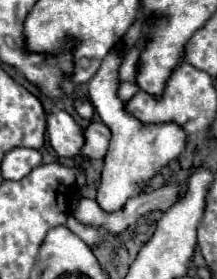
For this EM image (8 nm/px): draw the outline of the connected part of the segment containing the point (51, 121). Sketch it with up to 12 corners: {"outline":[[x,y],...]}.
{"outline":[[68,112],[46,124],[58,156],[82,156],[84,128]]}

